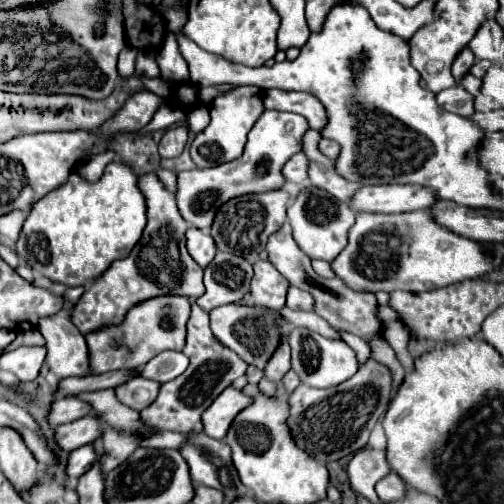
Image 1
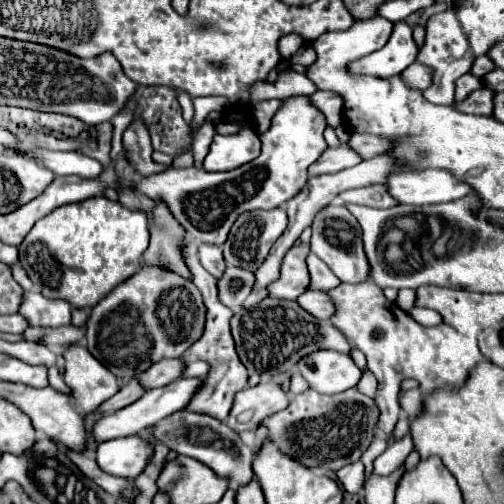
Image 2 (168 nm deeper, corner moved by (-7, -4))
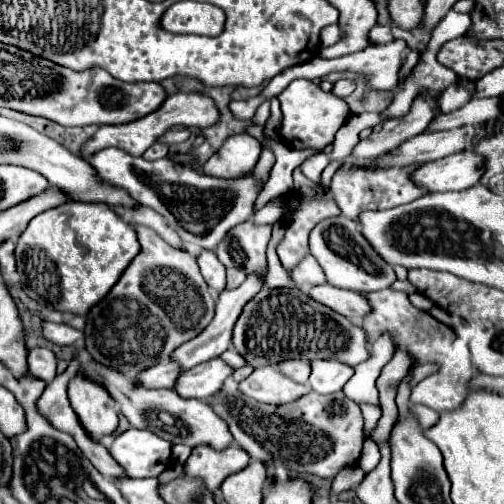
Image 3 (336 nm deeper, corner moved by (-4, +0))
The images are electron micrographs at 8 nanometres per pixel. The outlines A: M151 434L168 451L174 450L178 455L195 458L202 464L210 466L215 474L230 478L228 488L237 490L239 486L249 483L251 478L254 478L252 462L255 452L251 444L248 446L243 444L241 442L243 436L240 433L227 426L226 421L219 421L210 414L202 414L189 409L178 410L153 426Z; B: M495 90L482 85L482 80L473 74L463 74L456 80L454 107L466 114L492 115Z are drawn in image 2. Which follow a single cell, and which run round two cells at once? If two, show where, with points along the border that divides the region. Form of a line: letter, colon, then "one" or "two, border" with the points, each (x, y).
A: one
B: two, border (482, 85), (460, 103), (455, 103)

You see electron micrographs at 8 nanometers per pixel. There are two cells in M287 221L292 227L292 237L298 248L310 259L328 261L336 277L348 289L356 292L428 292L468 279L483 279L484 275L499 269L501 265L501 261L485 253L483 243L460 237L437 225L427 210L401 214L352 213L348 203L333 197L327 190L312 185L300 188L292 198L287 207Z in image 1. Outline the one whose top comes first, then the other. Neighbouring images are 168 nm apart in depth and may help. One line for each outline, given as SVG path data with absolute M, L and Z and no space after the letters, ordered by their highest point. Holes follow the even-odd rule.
M312 185L300 188L300 191L287 207L287 221L292 227L292 237L298 248L310 259L324 259L332 263L347 242L347 234L355 223L355 213L350 211L348 203L333 197L327 190Z
M417 210L410 213L401 213L401 214L371 214L371 213L355 213L355 223L350 228L347 234L347 242L344 250L340 252L333 258L332 270L337 278L340 278L340 281L344 282L345 286L348 289L355 290L356 292L372 293L375 294L379 290L388 293L394 292L394 290L404 290L406 292L428 292L431 290L437 290L444 286L449 286L455 284L456 282L462 282L468 279L483 279L483 276L493 272L493 270L499 269L501 261L491 258L485 253L483 249L483 243L476 243L474 240L468 240L468 238L460 237L459 234L453 234L448 230L444 229L443 226L437 225L436 222L433 222L432 218L429 217L429 212L427 210Z

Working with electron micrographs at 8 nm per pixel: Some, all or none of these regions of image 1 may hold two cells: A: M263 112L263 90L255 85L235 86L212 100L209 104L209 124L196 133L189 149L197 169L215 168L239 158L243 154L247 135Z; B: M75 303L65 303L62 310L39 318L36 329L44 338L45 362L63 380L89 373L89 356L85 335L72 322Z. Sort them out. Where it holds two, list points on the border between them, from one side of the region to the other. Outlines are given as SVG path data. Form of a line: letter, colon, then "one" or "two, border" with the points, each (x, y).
A: one
B: one

